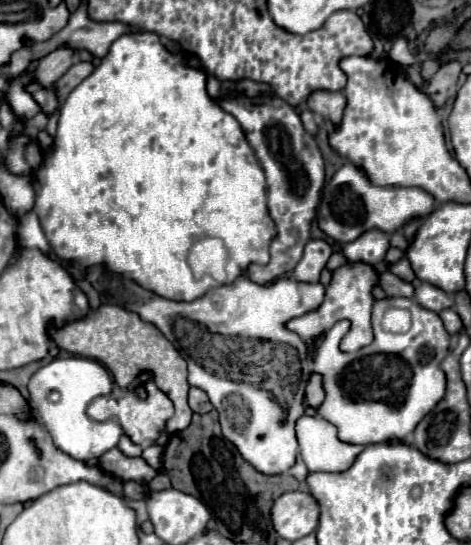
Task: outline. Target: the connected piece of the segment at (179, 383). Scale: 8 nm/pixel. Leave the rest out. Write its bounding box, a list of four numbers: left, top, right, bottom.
[50,304,192,434]

